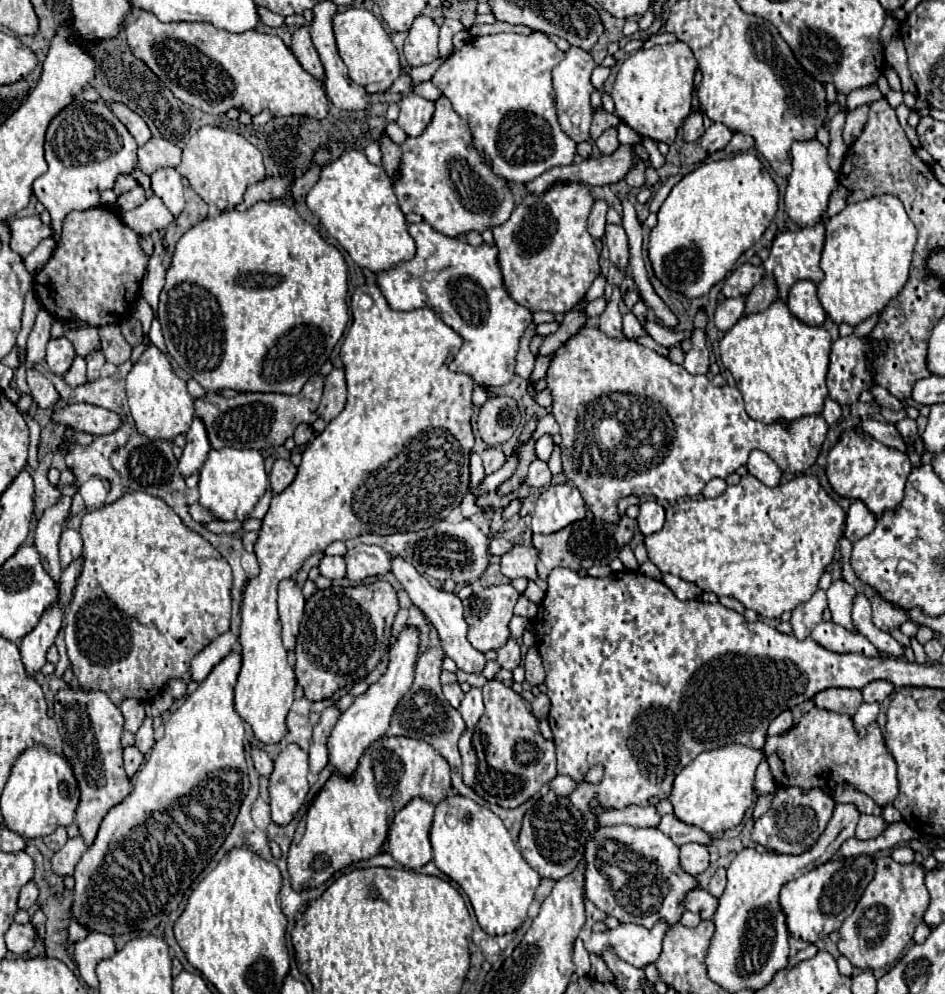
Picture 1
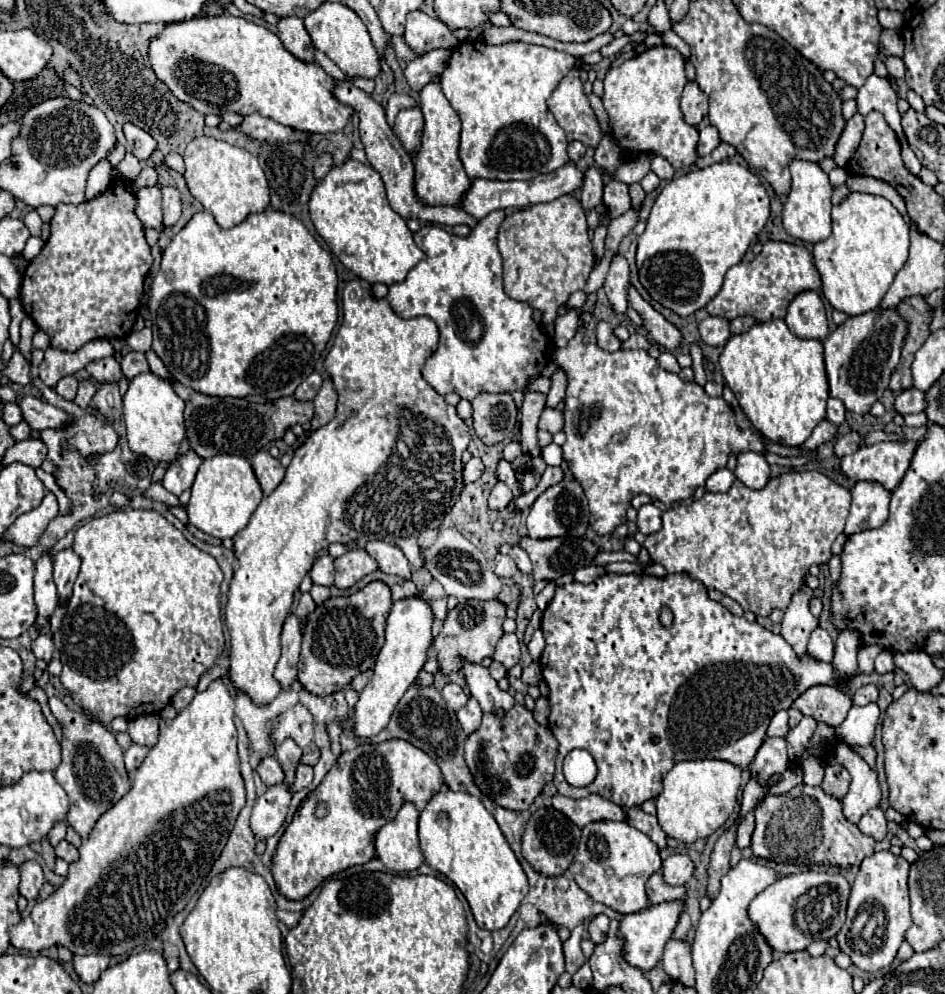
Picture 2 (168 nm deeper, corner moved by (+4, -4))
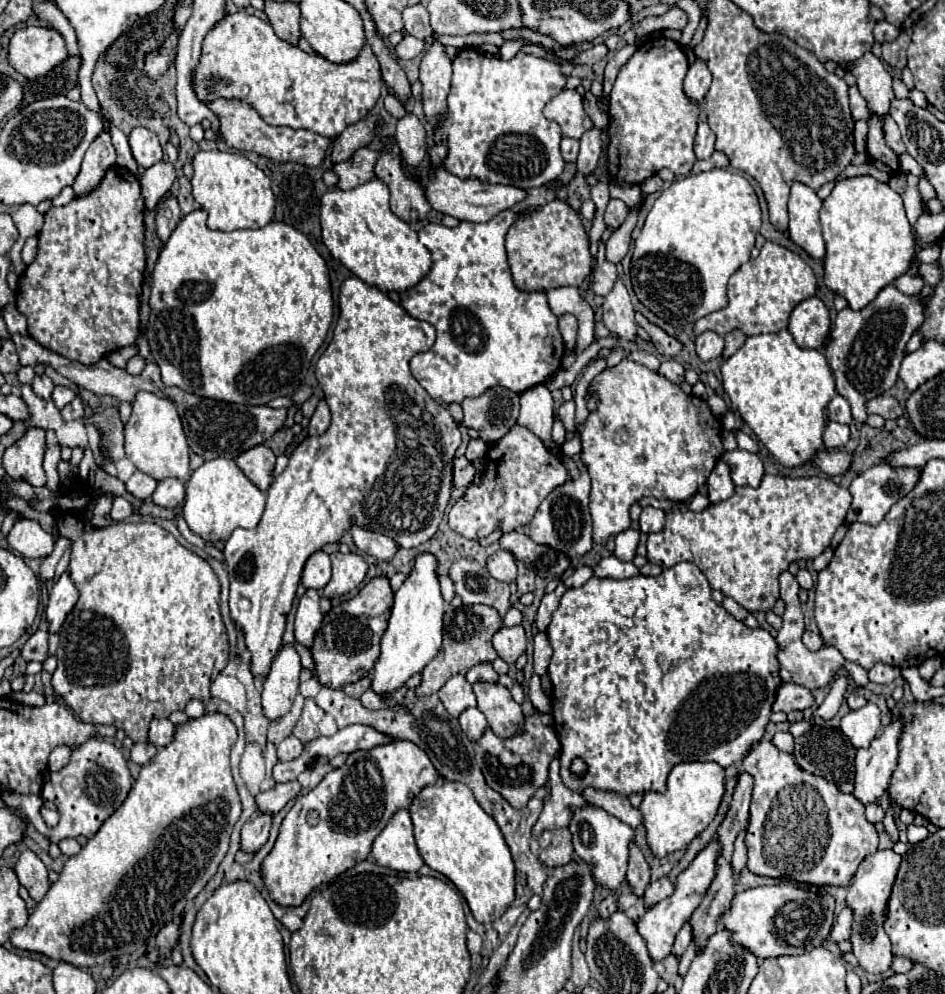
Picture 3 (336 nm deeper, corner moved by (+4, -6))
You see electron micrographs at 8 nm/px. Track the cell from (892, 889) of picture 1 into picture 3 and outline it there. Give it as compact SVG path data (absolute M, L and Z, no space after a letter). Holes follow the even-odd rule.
M876 850L870 858L864 858L858 866L858 872L848 888L848 906L854 910L852 924L852 946L854 956L860 966L870 974L886 972L892 964L892 950L888 942L888 934L884 934L884 902L888 902L888 894L892 892L892 882L896 880L896 872L900 866L900 856L894 850Z

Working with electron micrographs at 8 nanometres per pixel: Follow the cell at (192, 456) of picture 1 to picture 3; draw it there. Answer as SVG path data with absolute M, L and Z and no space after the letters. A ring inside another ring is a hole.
M166 478L158 482L158 488L152 494L152 502L156 506L174 510L178 504L184 502L184 484L176 478Z

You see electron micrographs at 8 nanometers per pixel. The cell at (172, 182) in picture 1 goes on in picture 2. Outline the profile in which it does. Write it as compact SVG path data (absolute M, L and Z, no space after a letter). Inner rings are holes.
M162 186L162 210L164 210L164 224L174 226L182 214L178 188Z

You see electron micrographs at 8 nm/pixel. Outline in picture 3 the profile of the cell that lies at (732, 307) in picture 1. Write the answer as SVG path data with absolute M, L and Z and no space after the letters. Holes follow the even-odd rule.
M704 332L704 334L696 336L694 344L696 344L696 354L702 362L718 358L724 350L724 338L718 336L716 332Z

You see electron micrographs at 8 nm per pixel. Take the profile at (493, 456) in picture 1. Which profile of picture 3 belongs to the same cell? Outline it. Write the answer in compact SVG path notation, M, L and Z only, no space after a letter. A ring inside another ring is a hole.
M466 456L454 458L454 474L452 474L452 484L456 488L466 488L468 482L472 482L476 470L470 464L470 460L466 460Z

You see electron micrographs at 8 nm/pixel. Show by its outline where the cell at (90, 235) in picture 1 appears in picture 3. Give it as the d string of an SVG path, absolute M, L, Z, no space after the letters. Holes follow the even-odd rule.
M112 166L88 194L44 214L38 258L20 276L16 310L28 320L28 334L44 348L80 362L96 364L106 354L136 342L140 334L138 292L142 290L144 200L138 178Z

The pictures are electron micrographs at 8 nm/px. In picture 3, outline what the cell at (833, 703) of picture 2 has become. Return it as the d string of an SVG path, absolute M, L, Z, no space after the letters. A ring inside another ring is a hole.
M782 684L778 686L772 712L806 710L812 704L814 704L814 696L810 690L804 690L804 686L796 686L796 684Z

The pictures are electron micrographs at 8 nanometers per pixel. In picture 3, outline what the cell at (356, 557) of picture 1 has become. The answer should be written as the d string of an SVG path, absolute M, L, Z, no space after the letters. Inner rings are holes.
M334 552L330 554L330 560L332 560L332 578L322 588L322 596L326 598L336 598L354 590L356 586L360 586L360 582L368 572L368 564L360 554Z

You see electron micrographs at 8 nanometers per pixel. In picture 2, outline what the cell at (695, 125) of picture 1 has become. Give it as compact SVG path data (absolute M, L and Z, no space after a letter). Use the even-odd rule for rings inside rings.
M688 82L682 94L682 114L686 124L698 126L702 122L706 108L708 108L706 96L700 92L700 88L696 88L696 82Z

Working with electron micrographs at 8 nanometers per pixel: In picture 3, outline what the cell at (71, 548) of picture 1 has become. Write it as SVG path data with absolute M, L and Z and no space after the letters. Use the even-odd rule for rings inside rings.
M68 572L60 576L60 580L54 584L52 592L50 592L50 600L46 606L46 620L48 620L48 632L56 634L62 628L62 622L66 618L66 614L74 608L74 604L78 602L78 590L72 584Z

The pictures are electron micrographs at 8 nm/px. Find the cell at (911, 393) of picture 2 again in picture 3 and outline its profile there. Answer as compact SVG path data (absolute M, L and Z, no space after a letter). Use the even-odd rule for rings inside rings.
M876 396L876 398L866 402L866 412L868 414L880 414L882 418L898 418L904 414L904 408L892 396Z

